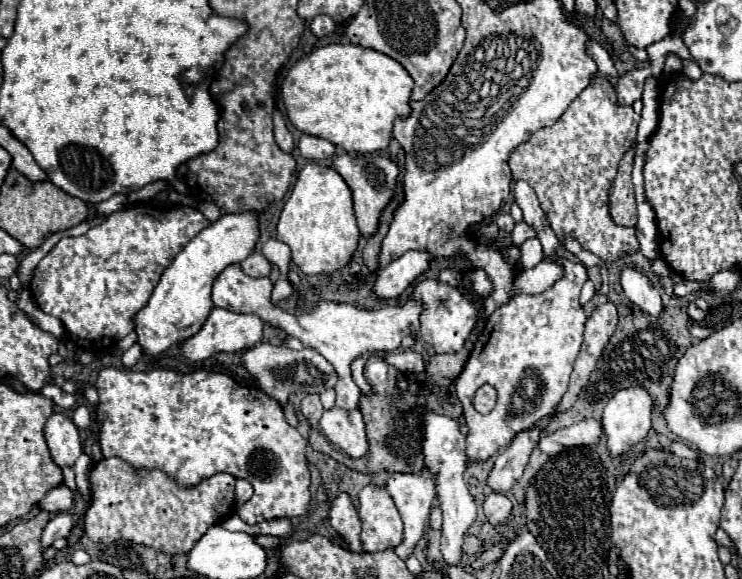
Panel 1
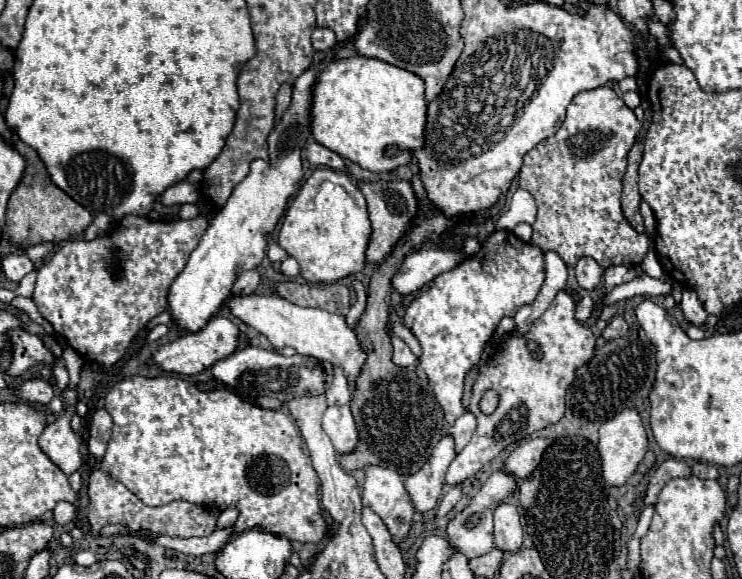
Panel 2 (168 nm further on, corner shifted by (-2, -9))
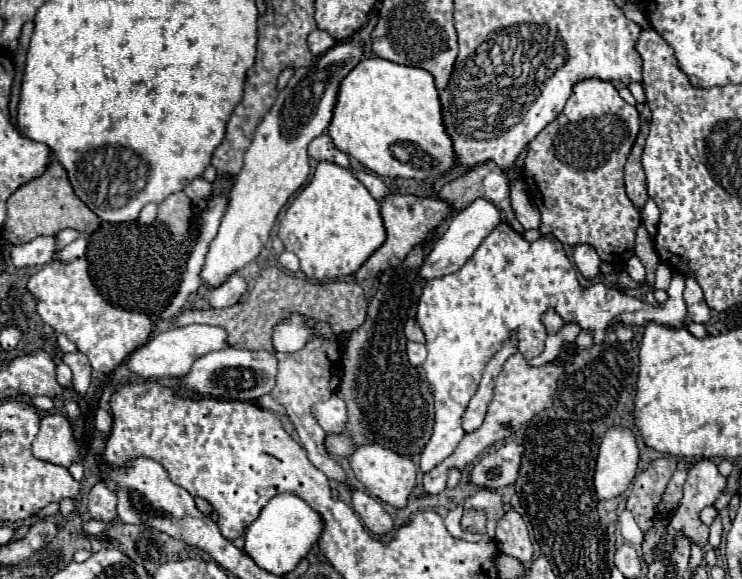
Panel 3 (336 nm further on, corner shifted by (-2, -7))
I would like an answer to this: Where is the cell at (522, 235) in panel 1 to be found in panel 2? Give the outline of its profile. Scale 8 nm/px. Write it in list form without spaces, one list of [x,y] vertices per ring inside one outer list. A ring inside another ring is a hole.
[[[607,86],[579,92],[571,100],[561,128],[525,154],[519,172],[519,186],[531,192],[539,208],[531,238],[535,246],[557,252],[571,266],[583,256],[595,258],[603,268],[641,264],[653,240],[637,234],[621,210],[625,160],[641,127],[633,110]]]

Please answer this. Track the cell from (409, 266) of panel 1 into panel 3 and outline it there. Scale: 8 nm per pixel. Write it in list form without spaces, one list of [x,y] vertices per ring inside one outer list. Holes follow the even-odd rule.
[[[477,198],[471,206],[467,206],[465,210],[461,210],[459,214],[455,214],[449,220],[449,228],[445,230],[445,234],[437,240],[437,244],[433,246],[433,250],[425,258],[425,264],[419,268],[419,276],[425,280],[431,280],[431,278],[439,278],[439,276],[447,276],[447,274],[457,272],[475,254],[479,244],[489,236],[493,226],[497,226],[497,222],[501,222],[499,210],[491,202]]]

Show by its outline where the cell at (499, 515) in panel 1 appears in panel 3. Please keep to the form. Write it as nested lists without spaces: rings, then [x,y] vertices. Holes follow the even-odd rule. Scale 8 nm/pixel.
[[[515,510],[505,512],[503,518],[497,522],[497,546],[501,552],[521,562],[531,560],[533,546],[529,540],[529,532],[523,518]]]

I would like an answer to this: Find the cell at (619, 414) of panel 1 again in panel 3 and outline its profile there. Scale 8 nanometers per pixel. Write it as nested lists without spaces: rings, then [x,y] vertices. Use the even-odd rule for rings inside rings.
[[[611,426],[599,444],[599,460],[593,476],[597,496],[611,500],[623,494],[635,478],[637,464],[639,448],[635,434],[625,426]]]

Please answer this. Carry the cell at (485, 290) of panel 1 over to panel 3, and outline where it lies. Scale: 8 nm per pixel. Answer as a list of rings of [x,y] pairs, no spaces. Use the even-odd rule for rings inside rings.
[[[507,222],[495,226],[461,270],[429,280],[419,298],[415,318],[427,338],[427,360],[423,362],[423,370],[427,372],[435,400],[433,436],[421,454],[421,472],[431,472],[439,462],[453,454],[465,436],[461,428],[465,406],[477,392],[489,358],[503,346],[513,330],[517,330],[519,336],[519,352],[531,360],[539,356],[545,346],[547,332],[541,324],[541,314],[547,308],[555,308],[565,322],[577,322],[581,328],[593,330],[595,342],[603,342],[609,324],[621,322],[633,326],[655,320],[665,326],[681,328],[687,316],[683,288],[685,278],[675,274],[667,290],[667,302],[657,308],[631,298],[613,286],[591,284],[589,288],[581,288],[575,268],[553,236],[541,236],[535,242],[527,242]]]

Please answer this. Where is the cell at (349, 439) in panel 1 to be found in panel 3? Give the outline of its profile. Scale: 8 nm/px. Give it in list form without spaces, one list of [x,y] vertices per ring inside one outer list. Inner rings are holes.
[[[333,394],[327,402],[315,404],[313,414],[327,434],[341,434],[347,426],[347,408],[337,394]]]

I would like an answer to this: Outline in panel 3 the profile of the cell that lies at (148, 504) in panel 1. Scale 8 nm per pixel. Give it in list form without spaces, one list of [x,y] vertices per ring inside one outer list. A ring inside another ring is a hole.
[[[99,480],[89,492],[89,514],[91,514],[91,518],[111,522],[117,518],[115,506],[117,506],[117,494],[113,490],[109,490],[103,480]]]

